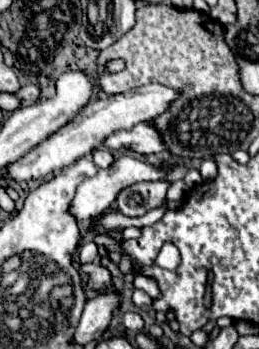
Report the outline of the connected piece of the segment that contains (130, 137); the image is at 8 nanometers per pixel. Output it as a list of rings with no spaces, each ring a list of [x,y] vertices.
[[[139,123],[129,131],[115,131],[107,139],[103,139],[103,145],[107,149],[129,149],[139,155],[151,155],[163,151],[163,141],[159,141],[159,133],[155,133],[155,127]]]

